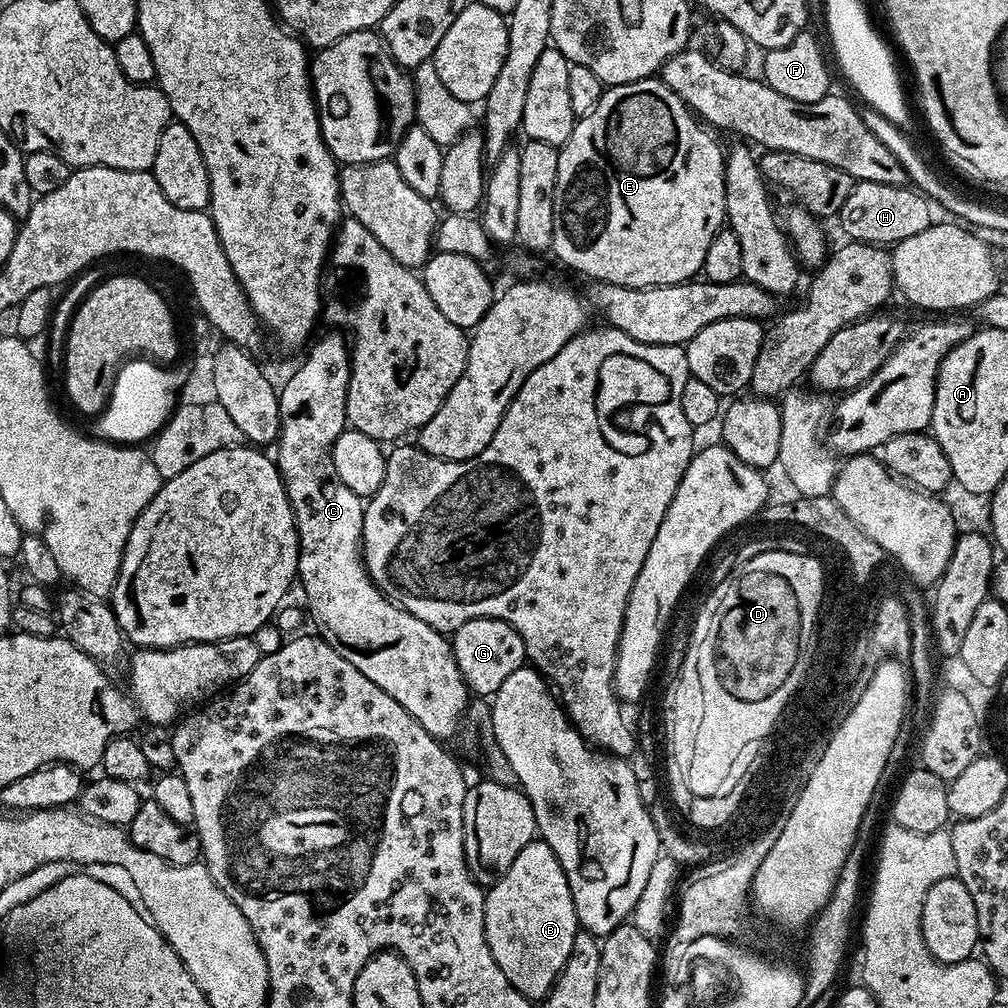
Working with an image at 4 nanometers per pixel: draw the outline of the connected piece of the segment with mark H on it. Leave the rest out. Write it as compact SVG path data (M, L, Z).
M859 181L853 183L850 198L838 214L840 228L847 239L862 244L894 246L914 234L922 234L934 223L933 205L927 196L915 187L902 185L882 185L879 182Z

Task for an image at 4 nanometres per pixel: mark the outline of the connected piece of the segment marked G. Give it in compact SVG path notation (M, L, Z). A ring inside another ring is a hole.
M494 618L471 620L458 626L455 632L451 633L450 639L454 658L458 662L458 670L462 670L462 678L475 695L477 692L478 695L485 696L485 698L495 696L498 686L502 686L502 682L506 682L506 678L510 678L510 674L514 674L514 670L525 667L526 653L522 638L504 620L495 620Z

